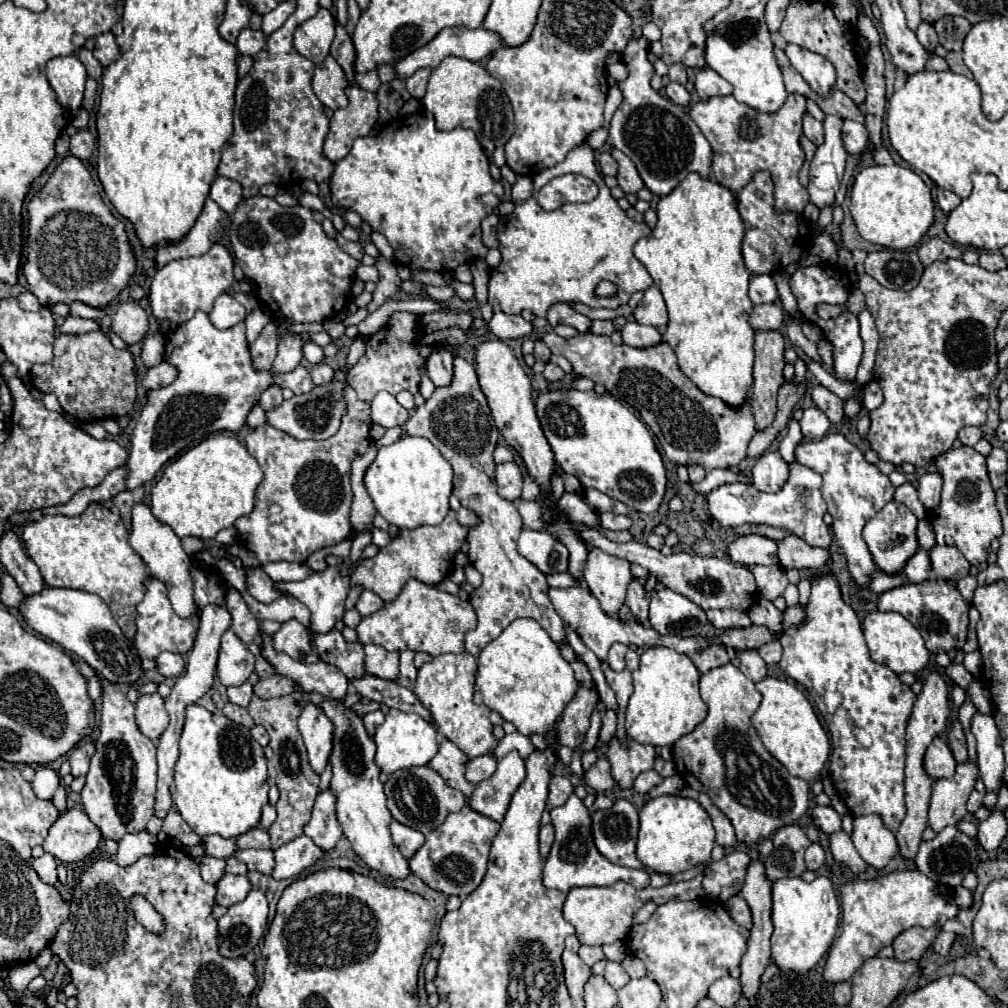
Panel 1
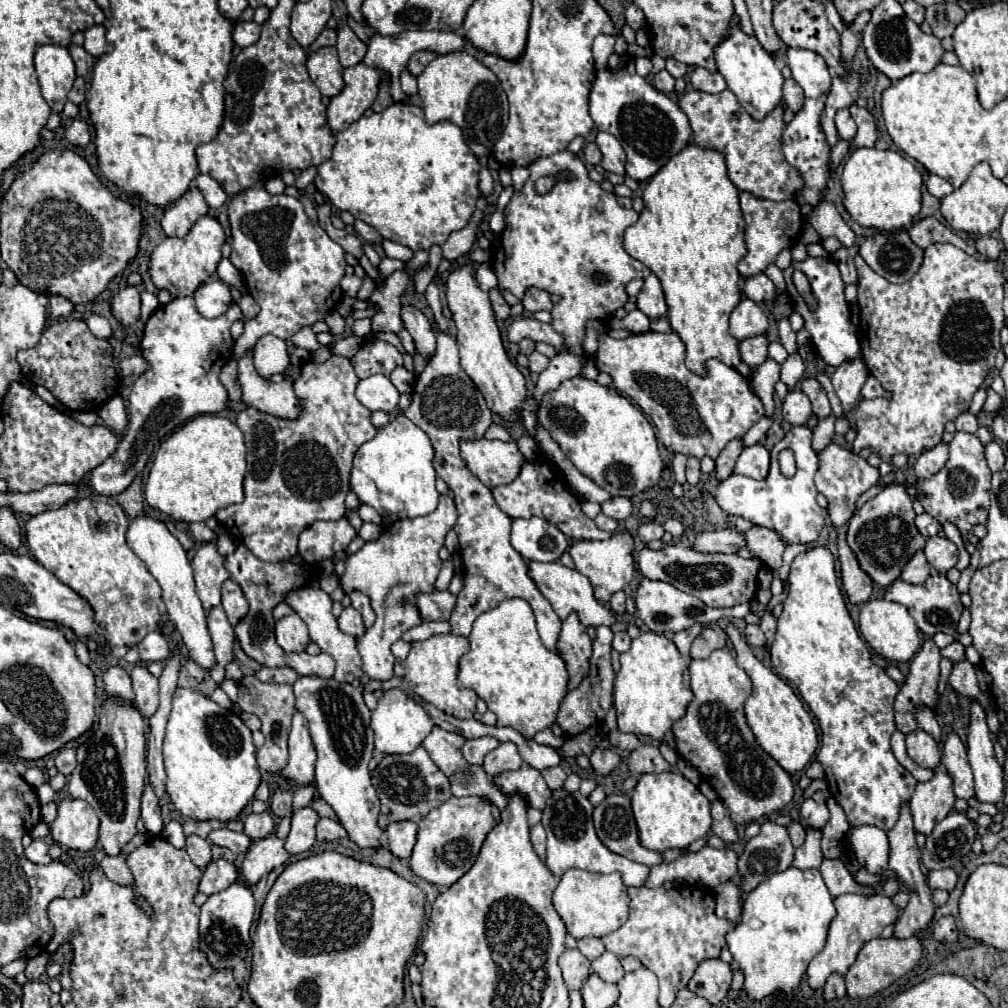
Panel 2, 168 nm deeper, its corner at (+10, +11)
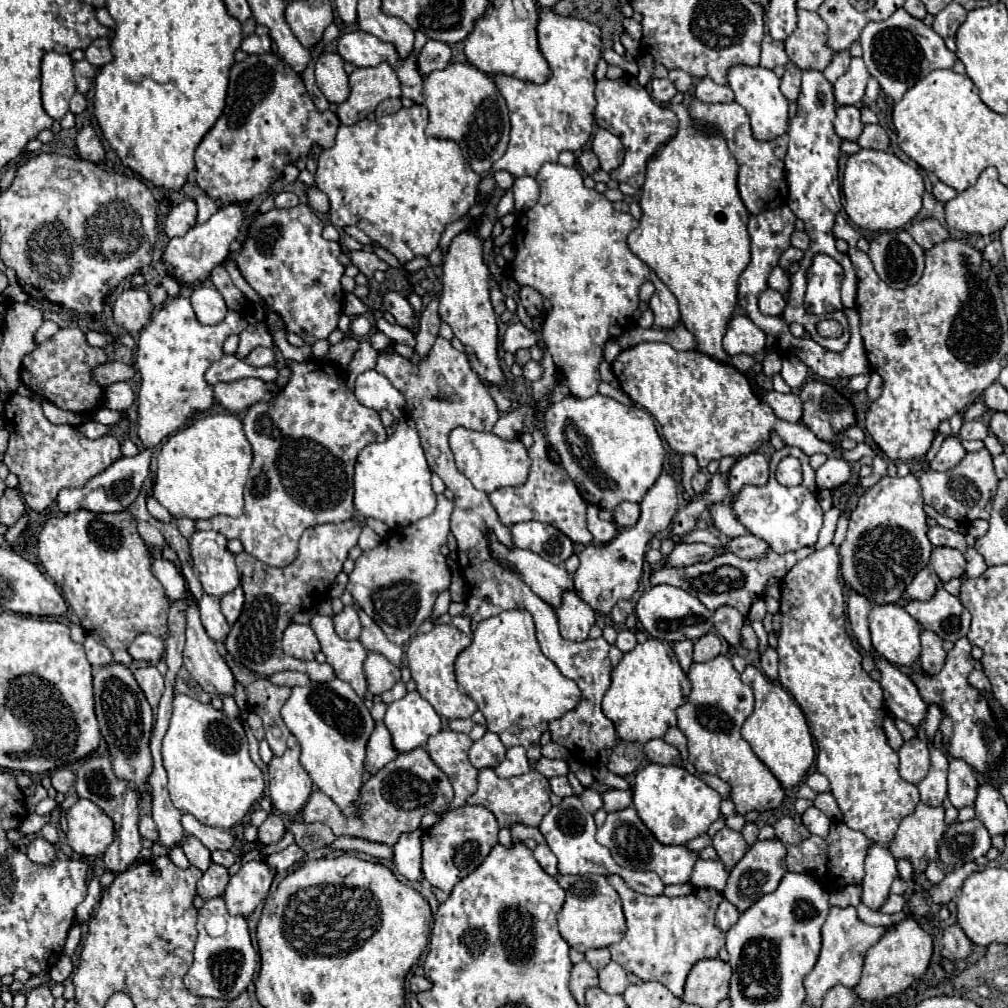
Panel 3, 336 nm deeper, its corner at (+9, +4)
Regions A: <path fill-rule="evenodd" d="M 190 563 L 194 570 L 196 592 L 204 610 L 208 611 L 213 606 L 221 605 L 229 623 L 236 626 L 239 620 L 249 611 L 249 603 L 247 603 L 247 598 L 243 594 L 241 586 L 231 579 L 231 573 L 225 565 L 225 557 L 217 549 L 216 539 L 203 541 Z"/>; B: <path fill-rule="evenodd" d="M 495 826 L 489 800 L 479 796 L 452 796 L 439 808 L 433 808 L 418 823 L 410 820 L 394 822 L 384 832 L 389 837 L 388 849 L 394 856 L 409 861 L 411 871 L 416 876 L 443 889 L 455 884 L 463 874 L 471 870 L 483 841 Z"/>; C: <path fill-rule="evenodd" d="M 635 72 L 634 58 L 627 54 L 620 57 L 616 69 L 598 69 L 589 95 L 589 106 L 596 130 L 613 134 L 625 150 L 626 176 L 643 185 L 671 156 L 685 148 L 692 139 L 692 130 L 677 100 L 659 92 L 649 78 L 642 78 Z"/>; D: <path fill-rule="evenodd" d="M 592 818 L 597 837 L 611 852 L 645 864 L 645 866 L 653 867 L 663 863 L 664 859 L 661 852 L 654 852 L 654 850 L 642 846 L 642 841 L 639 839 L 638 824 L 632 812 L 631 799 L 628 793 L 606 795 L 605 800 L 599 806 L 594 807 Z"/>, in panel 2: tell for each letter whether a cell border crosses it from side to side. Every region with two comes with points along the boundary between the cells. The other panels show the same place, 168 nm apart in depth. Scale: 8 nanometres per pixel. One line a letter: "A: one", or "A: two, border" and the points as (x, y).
A: two, border (230, 579), (221, 586), (220, 604)
B: two, border (418, 823), (416, 841), (408, 860)
C: one
D: one

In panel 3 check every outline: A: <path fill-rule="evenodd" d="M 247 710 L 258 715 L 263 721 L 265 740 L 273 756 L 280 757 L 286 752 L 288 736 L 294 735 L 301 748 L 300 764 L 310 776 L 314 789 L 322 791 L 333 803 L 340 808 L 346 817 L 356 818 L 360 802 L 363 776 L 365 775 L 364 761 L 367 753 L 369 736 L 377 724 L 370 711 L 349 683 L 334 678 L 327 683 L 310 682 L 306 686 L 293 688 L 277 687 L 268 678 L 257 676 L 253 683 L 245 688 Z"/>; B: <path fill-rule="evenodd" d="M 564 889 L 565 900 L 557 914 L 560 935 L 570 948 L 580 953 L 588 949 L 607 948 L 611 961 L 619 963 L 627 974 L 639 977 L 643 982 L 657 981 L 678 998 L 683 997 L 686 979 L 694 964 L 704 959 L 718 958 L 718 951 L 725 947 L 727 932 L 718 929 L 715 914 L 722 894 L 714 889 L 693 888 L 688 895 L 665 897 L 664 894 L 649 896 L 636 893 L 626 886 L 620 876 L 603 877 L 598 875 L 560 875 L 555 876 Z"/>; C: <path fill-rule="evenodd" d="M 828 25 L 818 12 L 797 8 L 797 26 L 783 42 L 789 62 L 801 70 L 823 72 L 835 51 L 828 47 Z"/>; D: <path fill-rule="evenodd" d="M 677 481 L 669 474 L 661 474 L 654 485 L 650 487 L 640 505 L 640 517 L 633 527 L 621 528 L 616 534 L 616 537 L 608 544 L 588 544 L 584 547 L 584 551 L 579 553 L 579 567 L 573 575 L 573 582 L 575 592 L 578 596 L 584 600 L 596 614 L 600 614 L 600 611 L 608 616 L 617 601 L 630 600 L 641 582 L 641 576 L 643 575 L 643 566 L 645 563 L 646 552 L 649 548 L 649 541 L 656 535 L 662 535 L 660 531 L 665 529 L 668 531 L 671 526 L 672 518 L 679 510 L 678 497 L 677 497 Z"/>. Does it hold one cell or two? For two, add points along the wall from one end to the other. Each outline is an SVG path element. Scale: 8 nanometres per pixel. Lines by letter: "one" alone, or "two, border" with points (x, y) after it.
A: two, border (291, 688), (288, 698), (280, 709), (281, 718), (291, 733)
B: two, border (607, 877), (607, 881), (619, 896), (626, 929), (619, 940), (606, 947)
C: one
D: one

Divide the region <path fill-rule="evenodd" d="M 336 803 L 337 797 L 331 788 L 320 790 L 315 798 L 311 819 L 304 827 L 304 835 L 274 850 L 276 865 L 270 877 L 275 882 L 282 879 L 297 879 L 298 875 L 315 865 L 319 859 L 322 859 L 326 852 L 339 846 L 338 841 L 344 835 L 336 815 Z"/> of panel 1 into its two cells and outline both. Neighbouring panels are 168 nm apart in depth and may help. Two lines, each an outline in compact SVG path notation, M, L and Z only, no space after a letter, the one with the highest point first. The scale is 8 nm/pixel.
M331 788L320 790L315 798L311 819L304 827L304 834L326 852L338 847L339 839L344 837L336 815L336 803L337 797Z
M301 835L274 850L276 865L270 877L275 882L282 879L297 879L298 875L315 865L325 854L326 851L318 847L308 835Z

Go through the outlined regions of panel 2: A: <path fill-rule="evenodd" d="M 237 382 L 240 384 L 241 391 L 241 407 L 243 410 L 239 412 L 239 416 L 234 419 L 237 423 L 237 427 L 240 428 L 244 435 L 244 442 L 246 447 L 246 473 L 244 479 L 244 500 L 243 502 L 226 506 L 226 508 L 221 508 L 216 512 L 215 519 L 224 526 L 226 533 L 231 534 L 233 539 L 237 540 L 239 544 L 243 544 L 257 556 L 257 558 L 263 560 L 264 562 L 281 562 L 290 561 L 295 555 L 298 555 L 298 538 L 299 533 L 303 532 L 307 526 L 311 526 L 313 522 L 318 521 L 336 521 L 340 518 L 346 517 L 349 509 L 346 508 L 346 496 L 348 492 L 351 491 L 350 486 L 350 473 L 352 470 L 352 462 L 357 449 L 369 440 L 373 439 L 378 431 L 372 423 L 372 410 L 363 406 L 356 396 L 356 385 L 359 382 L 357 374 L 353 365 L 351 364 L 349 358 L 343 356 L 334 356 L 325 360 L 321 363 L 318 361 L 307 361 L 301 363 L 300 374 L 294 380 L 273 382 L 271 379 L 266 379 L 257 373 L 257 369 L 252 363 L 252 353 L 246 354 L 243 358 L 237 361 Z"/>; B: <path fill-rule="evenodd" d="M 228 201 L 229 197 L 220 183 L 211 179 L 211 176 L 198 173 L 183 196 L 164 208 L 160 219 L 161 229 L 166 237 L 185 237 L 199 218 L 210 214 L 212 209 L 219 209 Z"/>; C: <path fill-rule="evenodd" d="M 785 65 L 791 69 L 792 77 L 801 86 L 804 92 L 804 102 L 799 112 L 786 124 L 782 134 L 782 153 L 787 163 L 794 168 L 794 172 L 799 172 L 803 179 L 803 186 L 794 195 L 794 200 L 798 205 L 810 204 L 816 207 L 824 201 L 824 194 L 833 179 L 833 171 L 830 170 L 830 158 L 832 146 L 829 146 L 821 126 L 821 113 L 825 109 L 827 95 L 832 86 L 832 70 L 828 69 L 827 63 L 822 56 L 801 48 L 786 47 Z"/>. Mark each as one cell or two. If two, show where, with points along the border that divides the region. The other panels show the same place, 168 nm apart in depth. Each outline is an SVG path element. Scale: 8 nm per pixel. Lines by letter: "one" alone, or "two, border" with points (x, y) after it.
A: two, border (293, 383), (292, 390), (299, 409), (295, 417), (279, 417), (252, 405), (243, 406)
B: two, border (194, 182), (202, 196), (210, 210)
C: one

